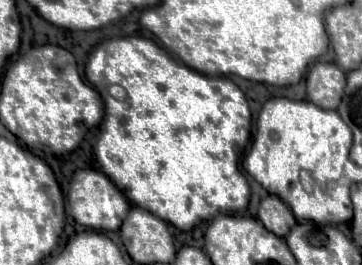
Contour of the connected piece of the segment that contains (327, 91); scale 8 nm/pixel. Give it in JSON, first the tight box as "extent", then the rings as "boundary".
{"extent":[306,63,346,109],"boundary":[[[314,63],[306,75],[308,99],[322,109],[336,109],[346,85],[346,75],[334,63]]]}

